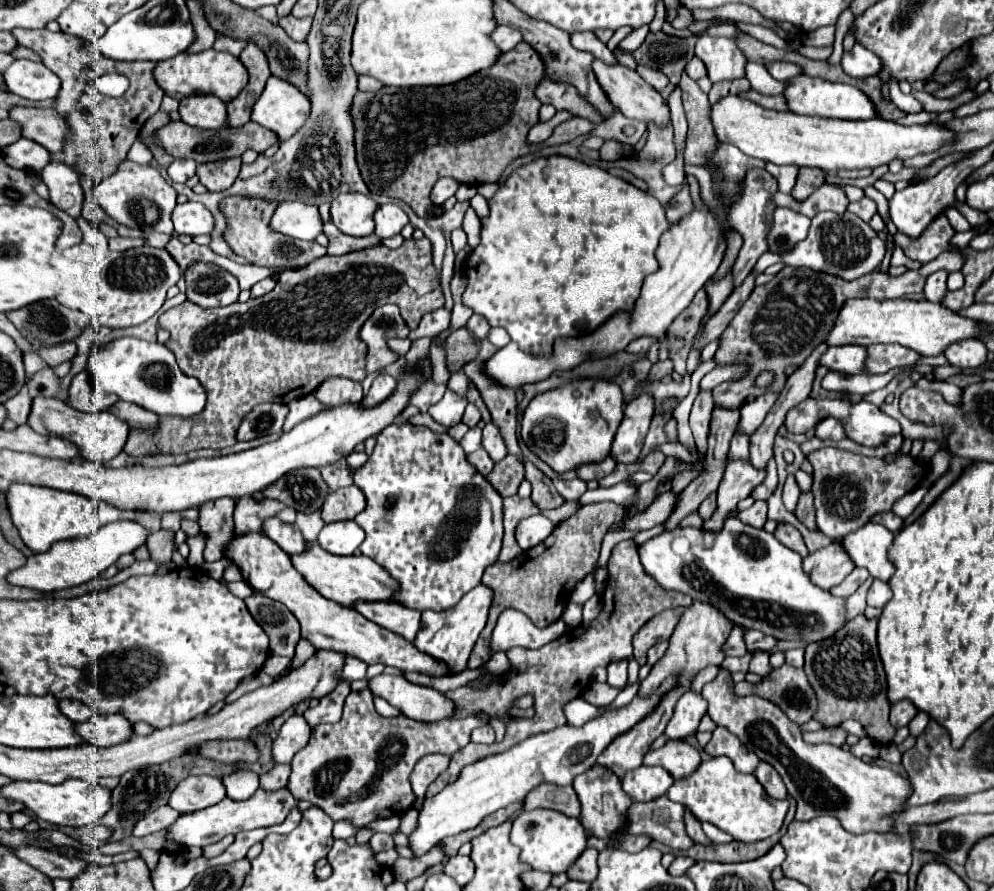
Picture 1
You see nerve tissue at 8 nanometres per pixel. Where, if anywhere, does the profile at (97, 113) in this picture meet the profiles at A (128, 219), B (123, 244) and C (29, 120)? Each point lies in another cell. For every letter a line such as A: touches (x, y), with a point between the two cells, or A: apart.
A: touches (107, 213)
B: touches (135, 237)
C: touches (67, 128)

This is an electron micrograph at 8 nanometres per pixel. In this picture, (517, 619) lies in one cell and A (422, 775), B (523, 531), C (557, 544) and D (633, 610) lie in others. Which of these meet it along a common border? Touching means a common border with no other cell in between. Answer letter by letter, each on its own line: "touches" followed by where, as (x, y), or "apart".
A: apart
B: apart
C: touches (523, 613)
D: touches (538, 647)

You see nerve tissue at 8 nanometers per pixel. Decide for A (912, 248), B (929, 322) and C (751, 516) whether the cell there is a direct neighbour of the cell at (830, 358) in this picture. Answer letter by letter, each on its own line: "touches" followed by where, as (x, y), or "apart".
A: apart
B: touches (848, 344)
C: apart

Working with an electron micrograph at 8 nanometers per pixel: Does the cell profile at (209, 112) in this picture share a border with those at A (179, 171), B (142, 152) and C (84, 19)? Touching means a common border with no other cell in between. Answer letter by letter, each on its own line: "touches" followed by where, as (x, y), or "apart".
A: apart
B: apart
C: apart

